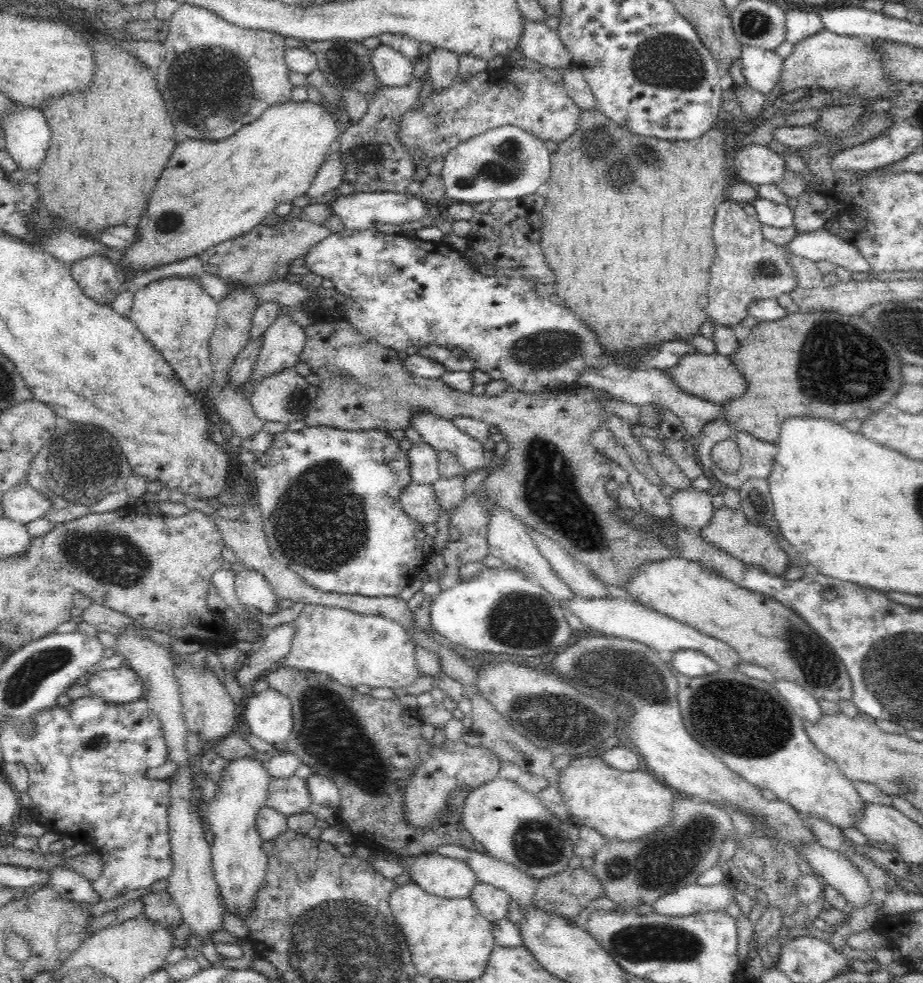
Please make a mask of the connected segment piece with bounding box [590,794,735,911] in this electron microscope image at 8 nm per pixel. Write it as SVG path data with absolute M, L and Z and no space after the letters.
M678 794L672 820L667 827L634 842L606 841L594 856L590 872L603 885L605 896L622 911L634 911L643 904L653 905L660 896L682 886L695 884L698 876L720 862L720 848L726 838L735 836L726 809L709 802L696 804Z

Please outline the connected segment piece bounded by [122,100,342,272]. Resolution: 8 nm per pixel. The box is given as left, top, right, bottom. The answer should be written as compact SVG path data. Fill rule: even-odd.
M304 100L268 106L256 120L220 140L178 140L154 186L134 244L123 253L127 272L194 257L215 244L258 226L280 204L291 203L310 188L320 165L342 134L342 124L324 106Z

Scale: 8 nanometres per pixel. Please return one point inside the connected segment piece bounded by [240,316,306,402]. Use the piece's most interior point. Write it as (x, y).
(282, 343)

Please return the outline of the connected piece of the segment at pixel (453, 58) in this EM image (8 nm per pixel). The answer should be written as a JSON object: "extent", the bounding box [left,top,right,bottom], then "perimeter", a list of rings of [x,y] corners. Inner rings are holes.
{"extent":[428,46,459,90],"perimeter":[[[434,46],[428,54],[428,71],[432,80],[433,90],[448,88],[452,78],[459,72],[458,53]]]}

